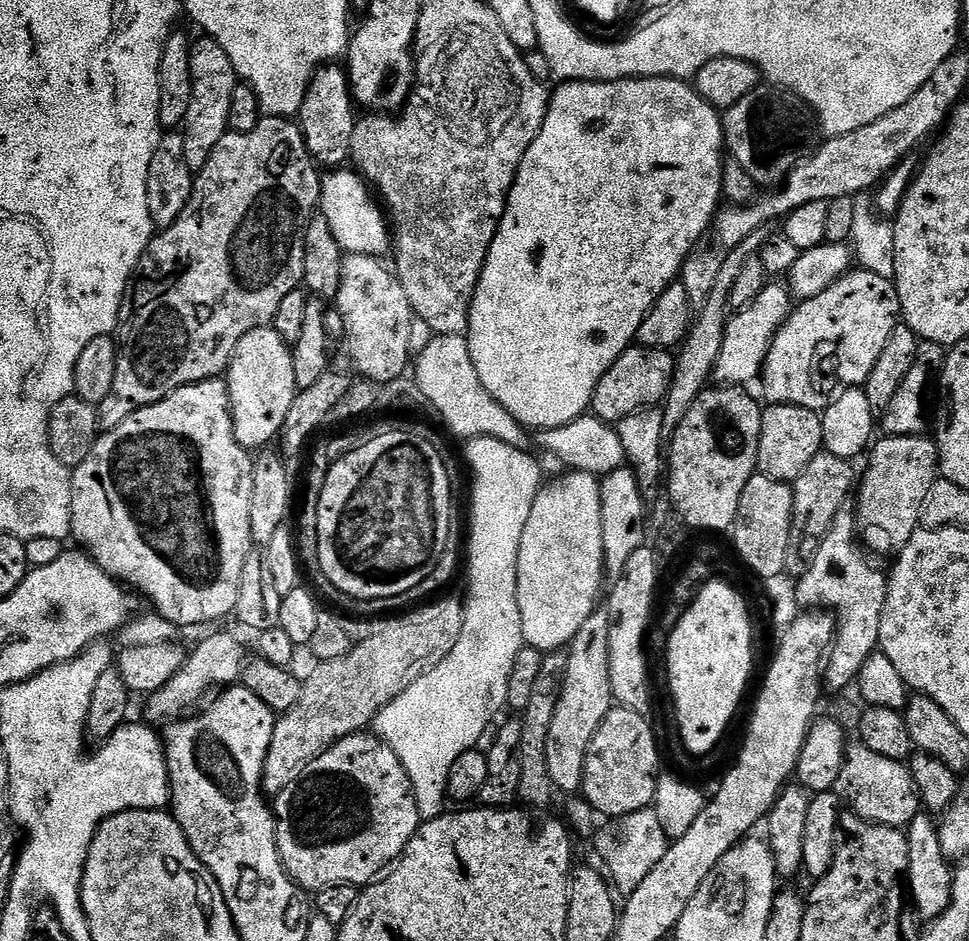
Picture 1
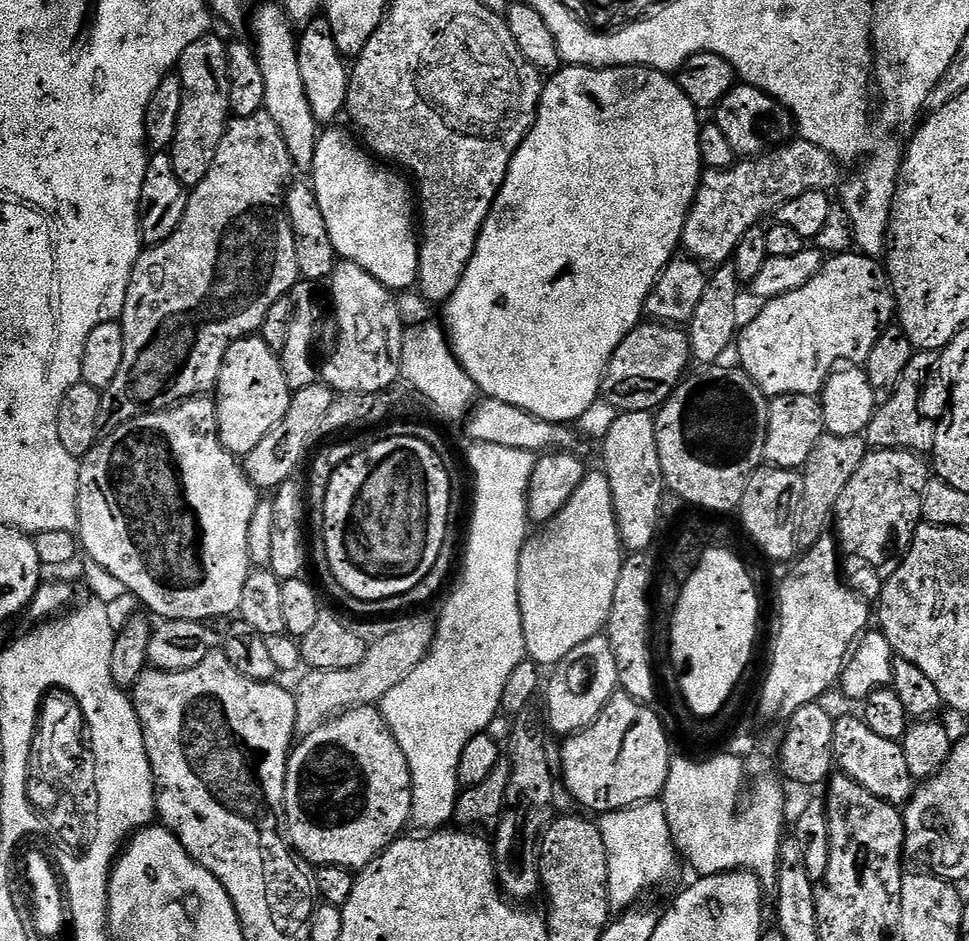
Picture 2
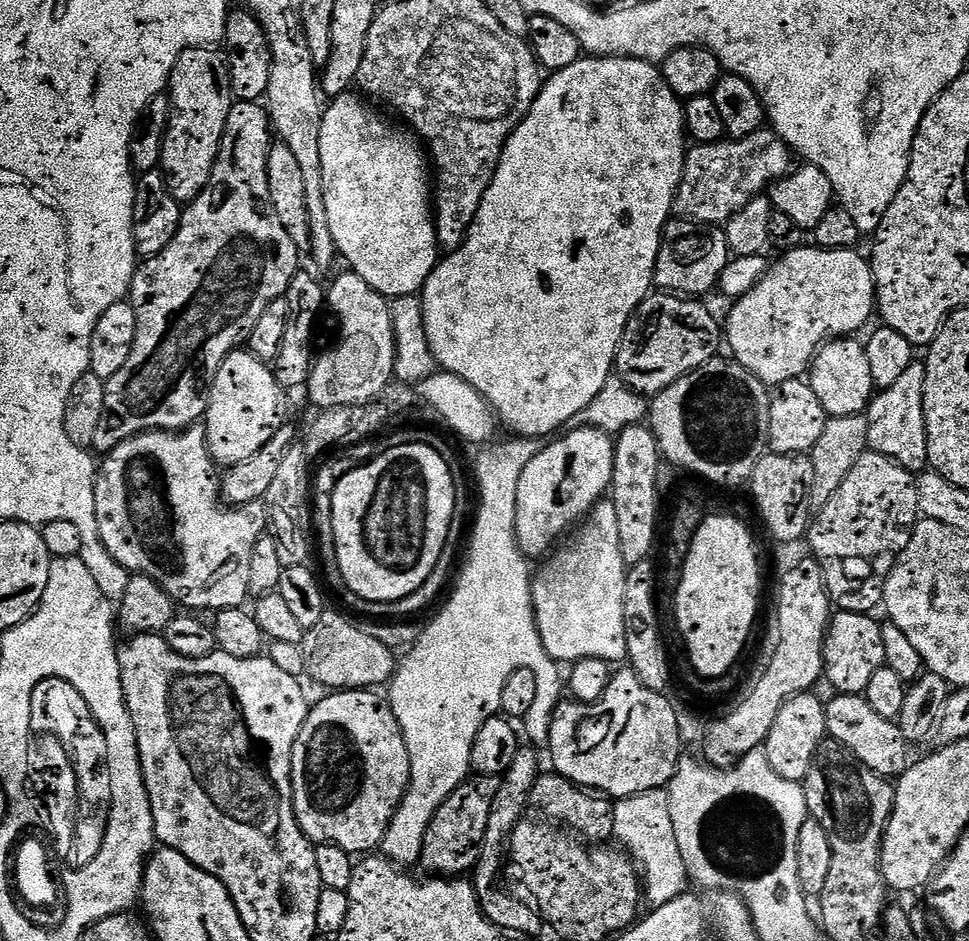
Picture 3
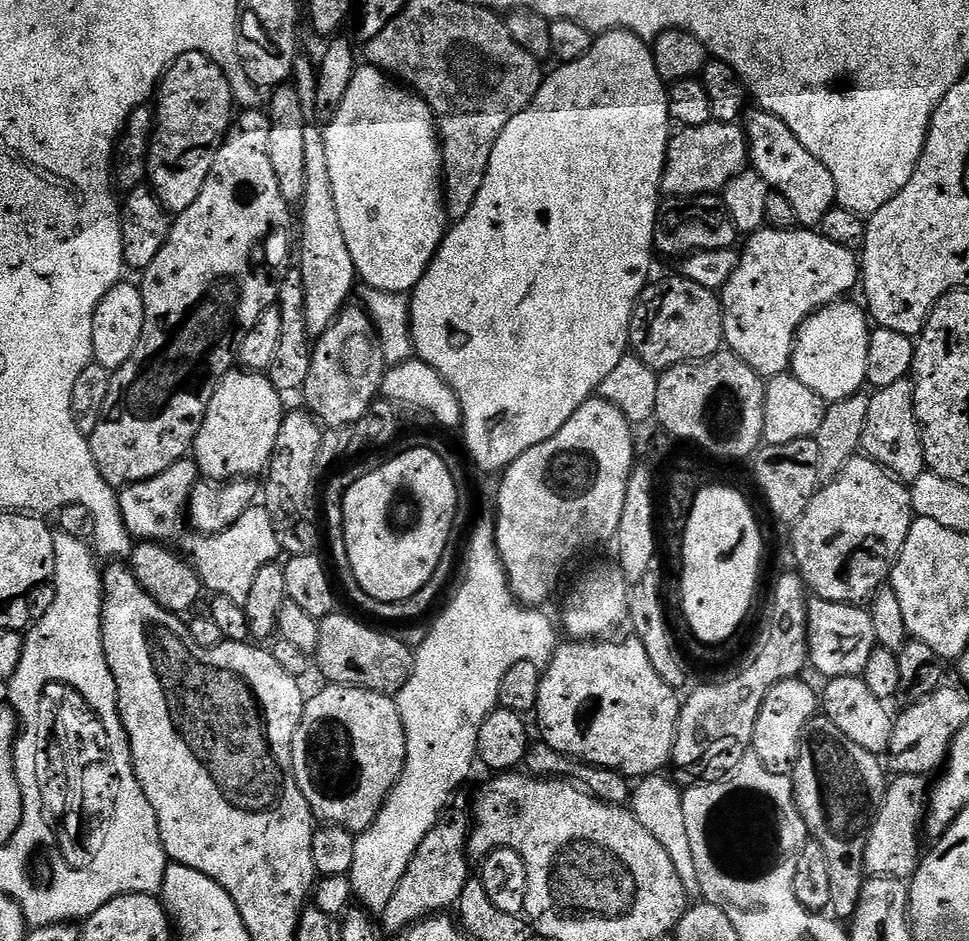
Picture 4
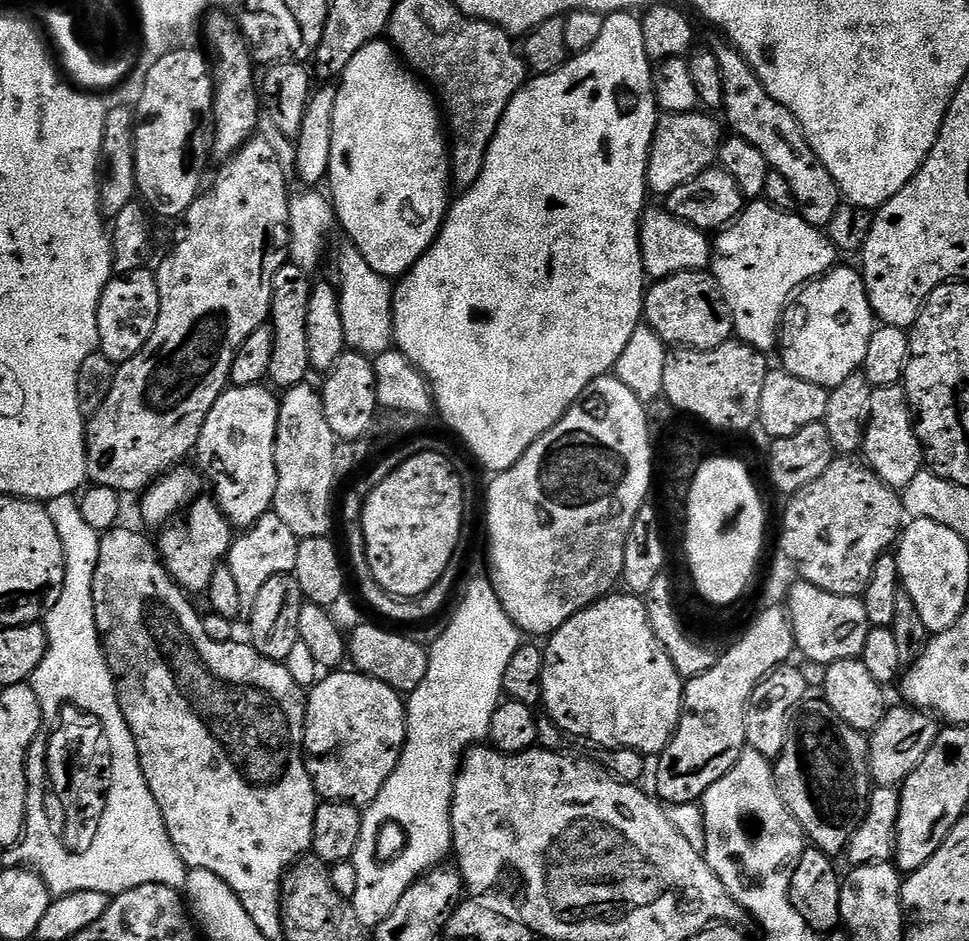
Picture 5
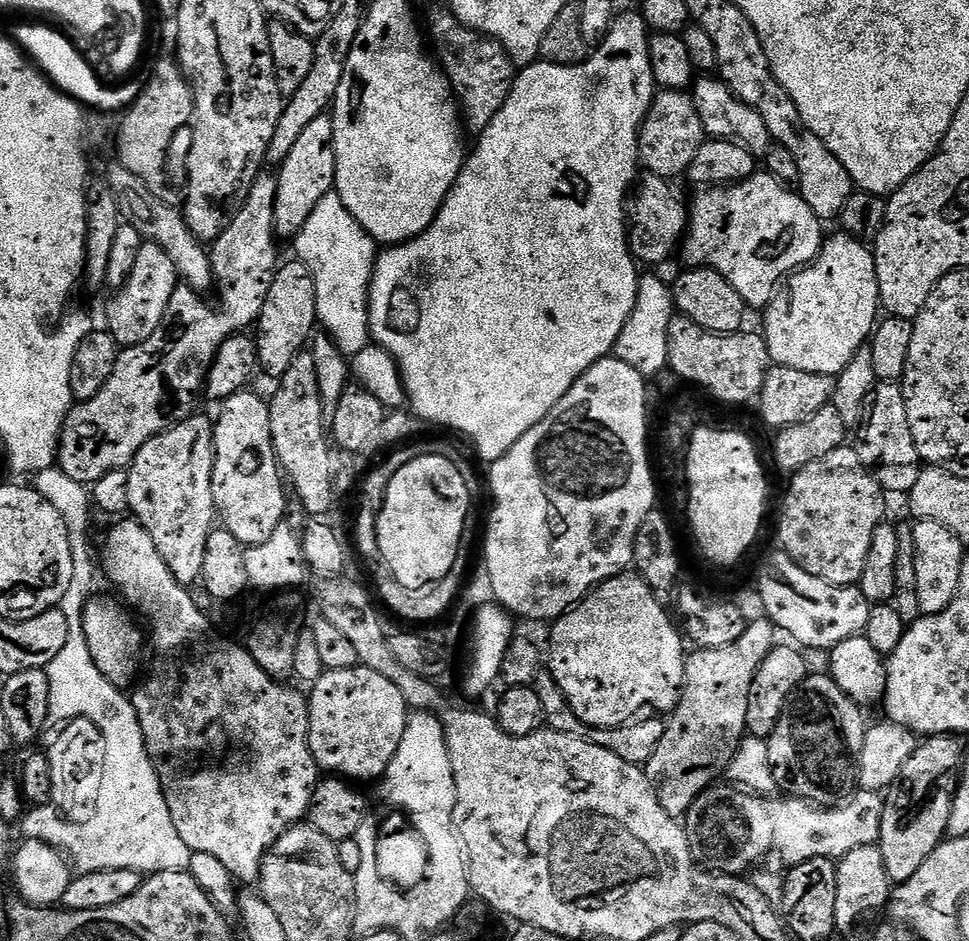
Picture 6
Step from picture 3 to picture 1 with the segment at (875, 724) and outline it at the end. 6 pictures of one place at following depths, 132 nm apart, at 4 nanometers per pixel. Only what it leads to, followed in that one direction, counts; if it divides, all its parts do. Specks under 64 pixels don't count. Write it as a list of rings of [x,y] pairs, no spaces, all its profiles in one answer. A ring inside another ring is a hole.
[[[859,742],[849,743],[838,785],[843,799],[855,815],[891,828],[907,829],[911,820],[922,811],[918,786],[914,786],[912,769],[907,763],[885,758]]]

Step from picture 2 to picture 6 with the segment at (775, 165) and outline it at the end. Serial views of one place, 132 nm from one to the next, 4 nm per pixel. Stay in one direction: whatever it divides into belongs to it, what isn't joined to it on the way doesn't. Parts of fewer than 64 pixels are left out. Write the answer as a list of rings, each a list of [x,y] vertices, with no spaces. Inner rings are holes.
[[[660,90],[652,97],[652,104],[640,125],[640,159],[639,163],[648,167],[653,176],[673,178],[683,177],[690,162],[698,154],[706,137],[702,118],[698,118],[696,107],[692,105],[691,95],[684,90]]]

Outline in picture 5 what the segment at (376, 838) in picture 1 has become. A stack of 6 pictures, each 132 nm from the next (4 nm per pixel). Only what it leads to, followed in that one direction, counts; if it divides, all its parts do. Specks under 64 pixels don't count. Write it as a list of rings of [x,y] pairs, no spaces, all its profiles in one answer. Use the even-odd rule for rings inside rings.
[[[355,670],[344,671],[329,671],[307,693],[304,764],[317,797],[367,806],[378,798],[382,786],[386,786],[386,778],[394,774],[400,761],[408,733],[406,700],[386,686],[386,682],[378,682],[373,676]]]

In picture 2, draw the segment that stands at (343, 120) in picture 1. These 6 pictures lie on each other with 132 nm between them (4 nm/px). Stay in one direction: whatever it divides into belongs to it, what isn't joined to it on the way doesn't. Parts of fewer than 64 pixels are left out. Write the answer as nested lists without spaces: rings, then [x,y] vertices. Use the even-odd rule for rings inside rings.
[[[316,18],[303,25],[298,36],[298,66],[302,73],[302,82],[306,85],[306,98],[310,101],[310,108],[314,110],[317,124],[335,125],[339,121],[336,119],[343,117],[348,107],[350,64],[341,56],[327,19]]]

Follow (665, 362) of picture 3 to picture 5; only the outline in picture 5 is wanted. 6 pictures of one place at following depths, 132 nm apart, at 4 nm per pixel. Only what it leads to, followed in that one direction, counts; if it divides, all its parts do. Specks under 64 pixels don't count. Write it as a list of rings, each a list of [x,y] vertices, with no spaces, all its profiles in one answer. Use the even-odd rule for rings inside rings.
[[[707,271],[675,272],[653,284],[656,285],[653,288],[651,285],[644,297],[643,319],[665,345],[697,348],[705,352],[733,339],[732,315],[728,312],[724,293]]]

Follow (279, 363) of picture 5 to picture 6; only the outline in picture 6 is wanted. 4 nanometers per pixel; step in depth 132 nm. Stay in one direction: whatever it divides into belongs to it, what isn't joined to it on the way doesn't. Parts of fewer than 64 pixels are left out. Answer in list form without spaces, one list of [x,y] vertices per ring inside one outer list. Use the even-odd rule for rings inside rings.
[[[295,258],[289,259],[289,264],[281,263],[277,267],[270,286],[270,294],[266,294],[266,302],[260,311],[260,318],[254,325],[254,339],[256,341],[256,359],[262,372],[273,378],[279,378],[286,374],[286,370],[290,370],[290,362],[294,362],[294,358],[299,356],[301,352],[309,347],[310,341],[313,339],[314,331],[318,321],[316,319],[316,287],[314,286],[314,278],[310,274],[310,270],[301,260]]]

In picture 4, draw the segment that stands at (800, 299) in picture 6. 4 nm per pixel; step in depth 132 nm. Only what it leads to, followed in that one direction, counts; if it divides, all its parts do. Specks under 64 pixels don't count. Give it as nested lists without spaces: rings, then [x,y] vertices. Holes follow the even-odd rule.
[[[837,302],[828,304],[819,312],[809,316],[804,325],[796,332],[796,345],[792,348],[792,362],[790,371],[798,377],[814,394],[818,394],[825,402],[841,400],[857,395],[860,387],[865,387],[868,371],[866,370],[866,358],[868,357],[868,338],[870,335],[870,317],[859,303]]]

